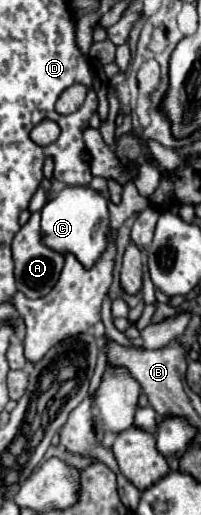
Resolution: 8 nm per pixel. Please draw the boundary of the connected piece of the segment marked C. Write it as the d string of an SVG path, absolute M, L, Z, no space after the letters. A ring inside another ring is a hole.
M64 186L62 190L50 190L46 204L40 210L40 232L42 242L66 256L72 254L86 270L92 268L108 246L110 214L108 200L90 186Z

